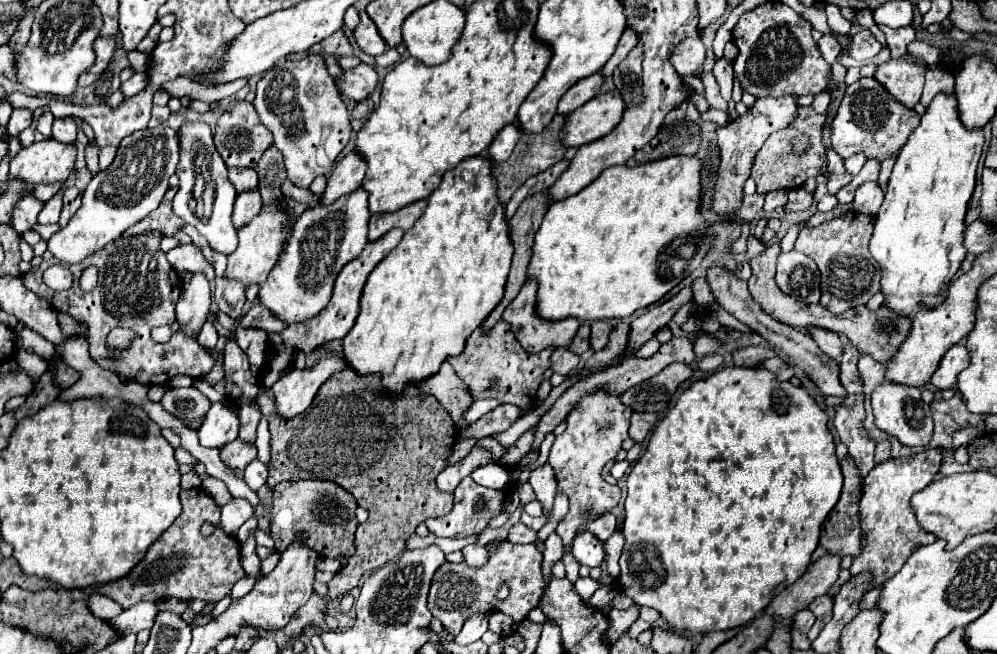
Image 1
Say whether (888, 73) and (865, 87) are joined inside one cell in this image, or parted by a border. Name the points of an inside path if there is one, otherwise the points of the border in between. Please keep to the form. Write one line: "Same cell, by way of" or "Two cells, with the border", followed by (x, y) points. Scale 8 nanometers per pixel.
Two cells, with the border (874, 77), (876, 77), (878, 82), (881, 82), (881, 85), (885, 86), (885, 89), (888, 89), (888, 92), (897, 101), (902, 102), (908, 108)

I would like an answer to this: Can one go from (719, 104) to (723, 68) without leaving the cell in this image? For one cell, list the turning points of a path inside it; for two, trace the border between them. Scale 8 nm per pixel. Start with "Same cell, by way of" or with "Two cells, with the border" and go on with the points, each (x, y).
Two cells, with the border (712, 71), (713, 75), (716, 77), (718, 86), (720, 87), (721, 95), (728, 102)

